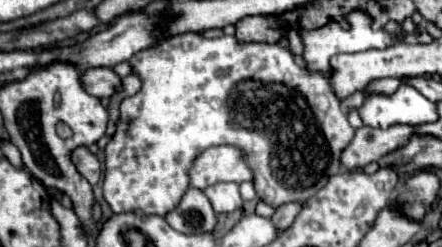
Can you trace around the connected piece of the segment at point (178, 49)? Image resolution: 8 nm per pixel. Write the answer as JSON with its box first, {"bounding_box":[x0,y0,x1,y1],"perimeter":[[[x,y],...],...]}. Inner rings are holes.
{"bounding_box":[103,33,355,217],"perimeter":[[[183,33],[177,37],[169,37],[163,43],[139,51],[129,59],[129,65],[133,69],[133,73],[141,79],[141,91],[135,93],[133,97],[125,97],[121,101],[121,119],[117,123],[117,133],[111,139],[111,143],[107,143],[105,149],[105,179],[103,179],[103,197],[109,203],[109,207],[113,209],[113,213],[135,213],[141,217],[149,217],[149,215],[167,215],[169,211],[173,211],[181,197],[185,195],[185,191],[189,189],[191,181],[189,181],[189,169],[195,161],[195,157],[199,153],[203,153],[209,147],[217,147],[217,145],[237,145],[239,149],[245,149],[245,157],[249,157],[249,165],[253,165],[253,173],[255,173],[255,191],[261,197],[261,201],[265,201],[271,207],[281,207],[285,203],[305,203],[309,197],[313,197],[325,183],[329,177],[337,175],[341,171],[341,153],[343,149],[351,143],[355,129],[349,125],[347,115],[341,111],[341,101],[337,99],[335,91],[331,89],[329,81],[325,77],[321,77],[321,73],[309,73],[307,69],[299,67],[293,59],[293,53],[281,45],[269,45],[269,43],[245,43],[241,45],[235,37],[223,35],[219,39],[207,39],[201,37],[197,33]]]}

